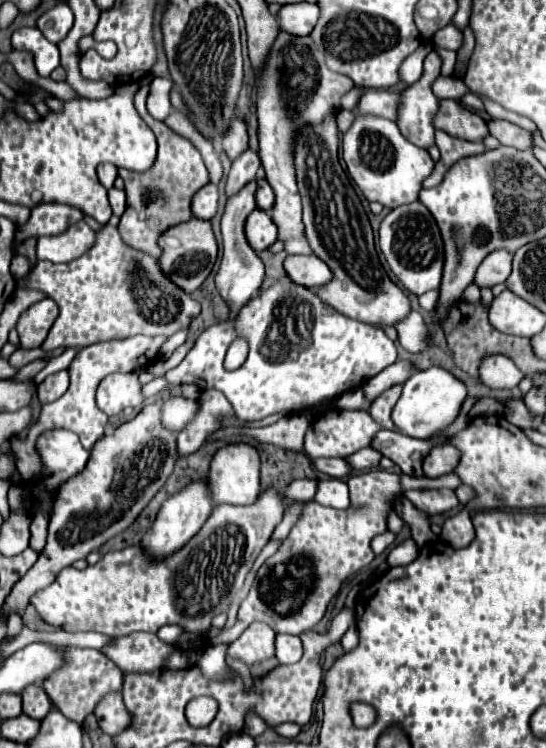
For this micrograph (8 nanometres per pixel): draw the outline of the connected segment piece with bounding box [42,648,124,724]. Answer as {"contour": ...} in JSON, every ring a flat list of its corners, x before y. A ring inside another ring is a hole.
{"contour":[[72,648,68,652,66,666,58,670,58,674,52,674,52,678,48,678,42,688,50,696,56,710,60,710,68,720,84,724,84,720,94,714,94,708,106,694,122,692,122,678,124,676,118,666,114,666,114,662,104,652,92,648]]}

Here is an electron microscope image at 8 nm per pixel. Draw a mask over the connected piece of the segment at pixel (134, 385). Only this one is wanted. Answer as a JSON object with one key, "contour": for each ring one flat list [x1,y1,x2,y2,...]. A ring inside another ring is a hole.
{"contour":[[110,374,98,386,98,408,108,416,116,416,128,406,136,408,144,400,136,374]]}

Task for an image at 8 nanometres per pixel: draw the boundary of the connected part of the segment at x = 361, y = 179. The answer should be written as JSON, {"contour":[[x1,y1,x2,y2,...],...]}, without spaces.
{"contour":[[356,114,352,126,342,136,342,156,352,180,370,202,380,202,386,208,398,208,418,200,422,182,432,174,434,162,430,154,410,144,396,122,374,114]]}

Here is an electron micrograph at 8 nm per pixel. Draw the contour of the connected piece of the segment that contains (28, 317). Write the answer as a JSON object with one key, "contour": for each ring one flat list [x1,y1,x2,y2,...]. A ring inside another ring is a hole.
{"contour":[[40,300,40,302,32,304,28,310,24,310,16,324,16,330,20,336,20,346,38,348,44,342,56,316,58,316,58,306,54,300]]}

